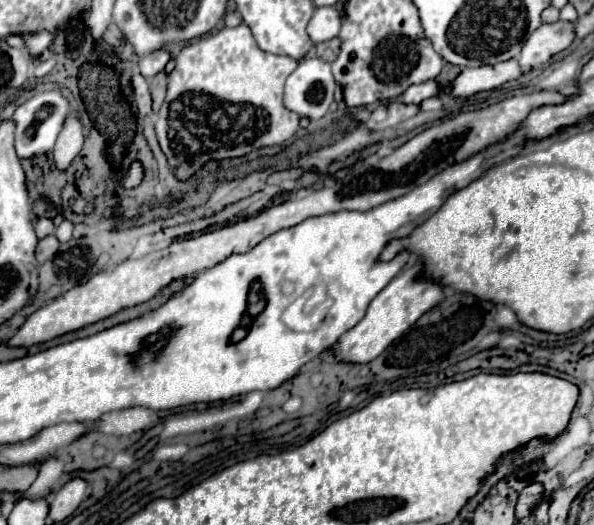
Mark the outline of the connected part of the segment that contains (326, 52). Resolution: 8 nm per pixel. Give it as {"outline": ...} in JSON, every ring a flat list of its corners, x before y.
{"outline":[[337,38,317,44,317,56,323,58,325,62,333,62,337,58,337,54,339,54,339,40]]}

